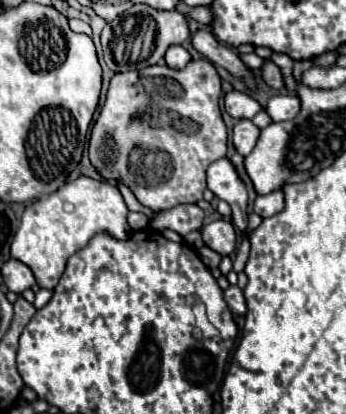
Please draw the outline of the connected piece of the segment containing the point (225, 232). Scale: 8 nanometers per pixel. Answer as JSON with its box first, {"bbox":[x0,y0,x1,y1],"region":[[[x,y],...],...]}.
{"bbox":[202,219,236,255],"region":[[[216,219],[204,225],[202,237],[204,237],[204,243],[220,255],[232,255],[236,251],[236,231],[232,221],[228,219]]]}

